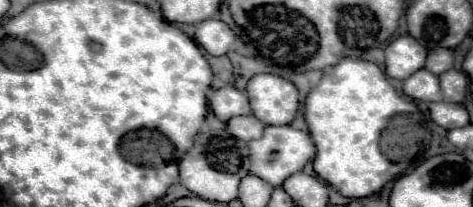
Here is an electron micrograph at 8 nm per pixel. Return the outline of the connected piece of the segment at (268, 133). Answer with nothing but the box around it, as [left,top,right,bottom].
[249,125,315,187]

